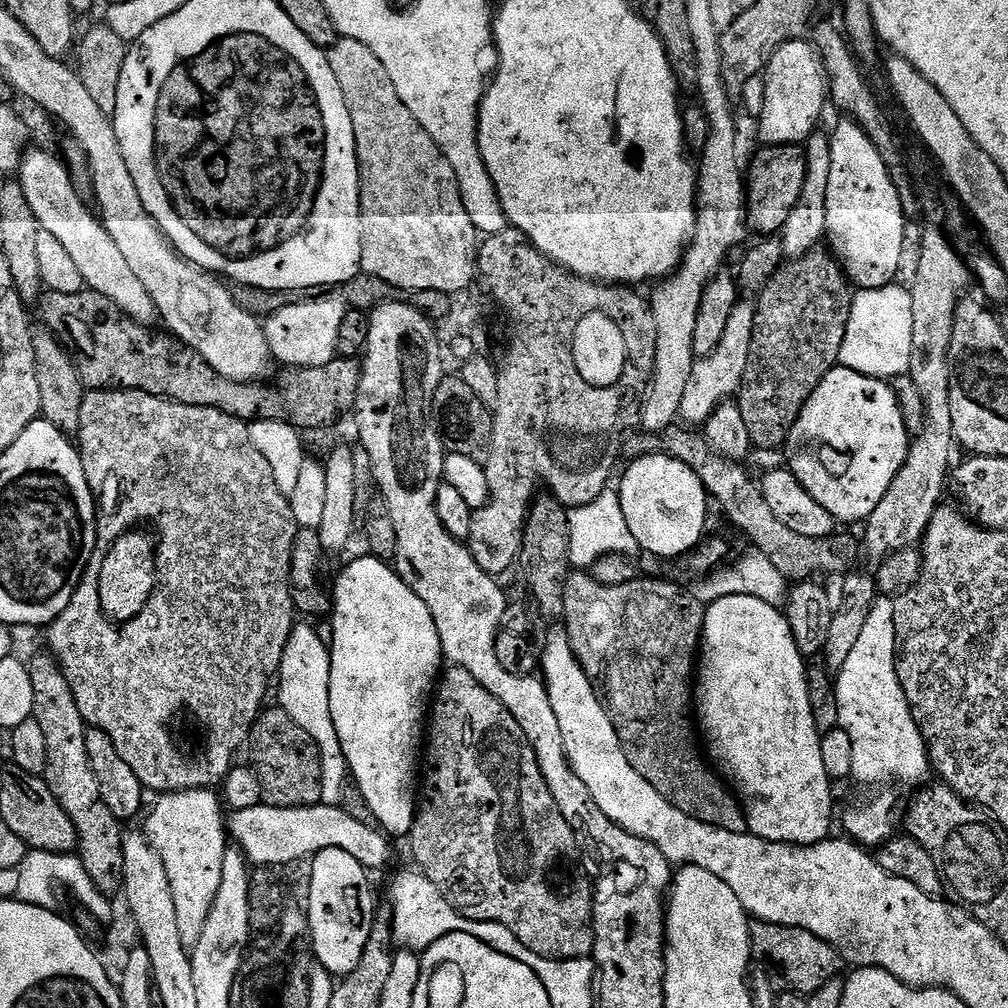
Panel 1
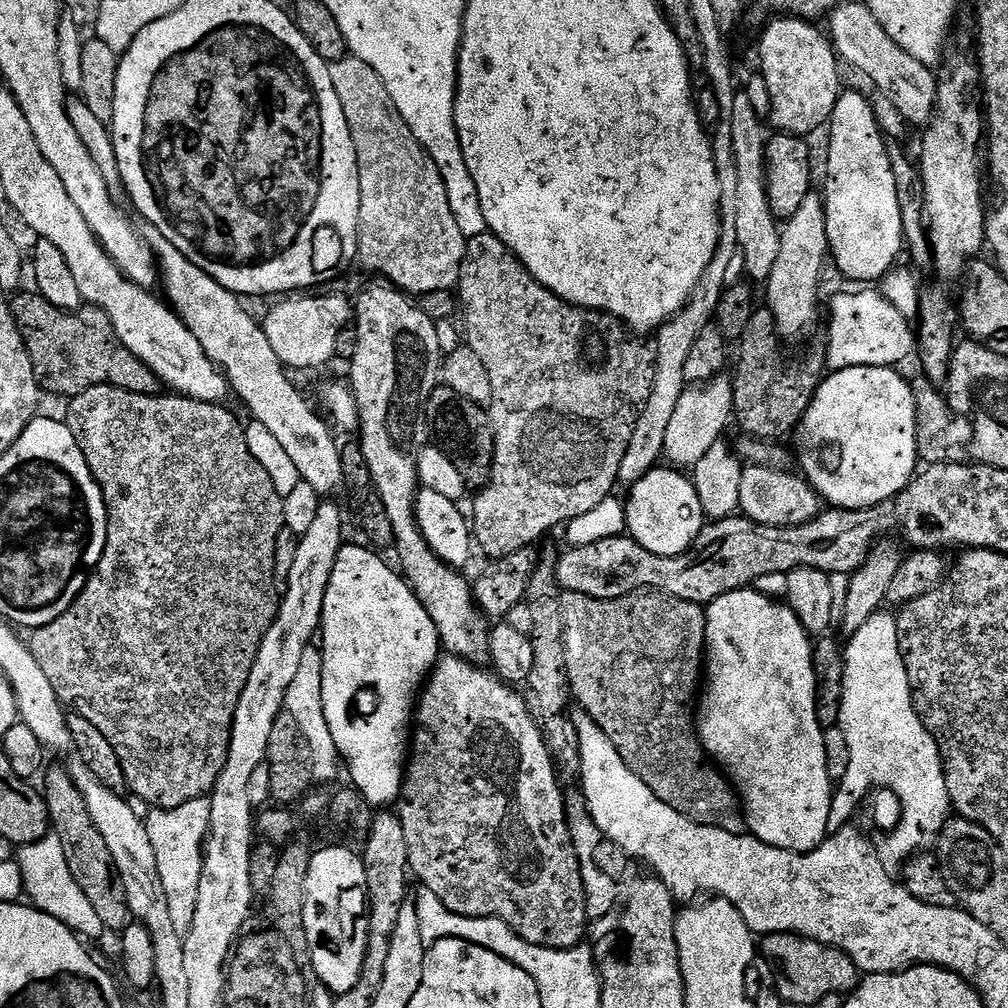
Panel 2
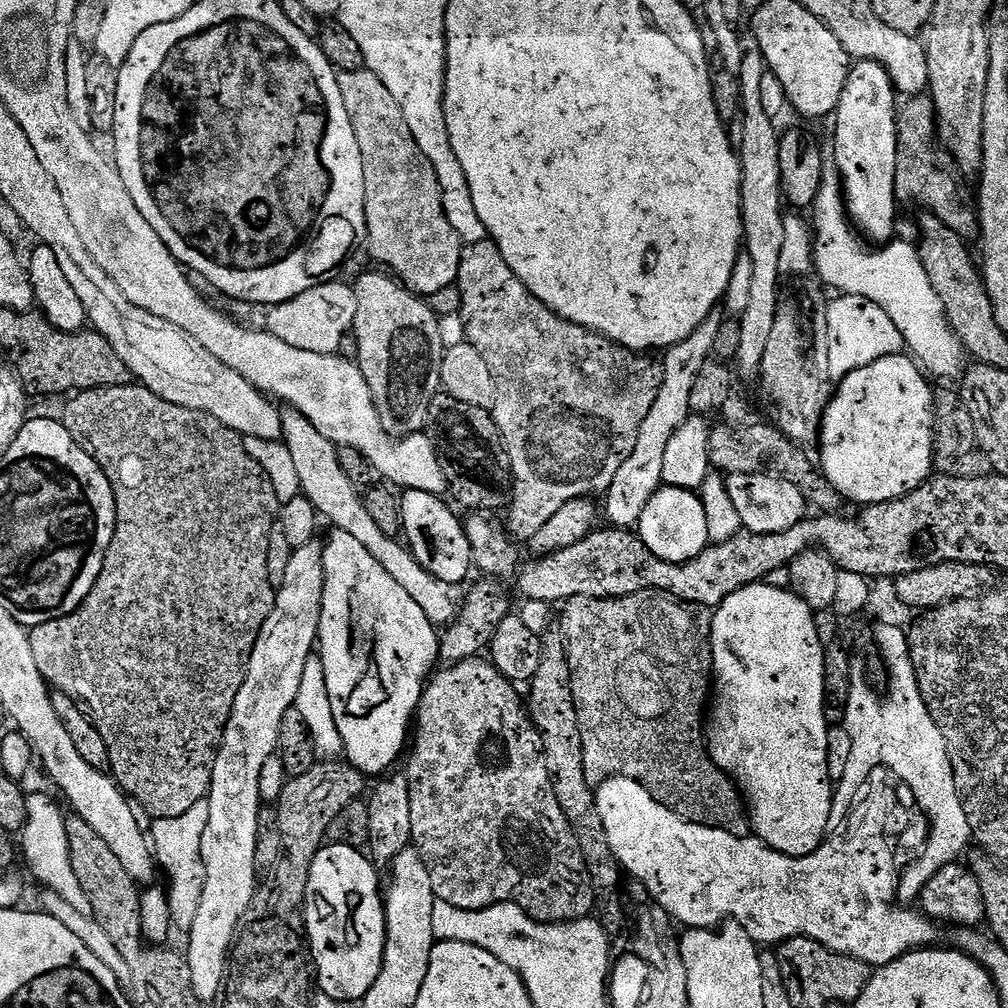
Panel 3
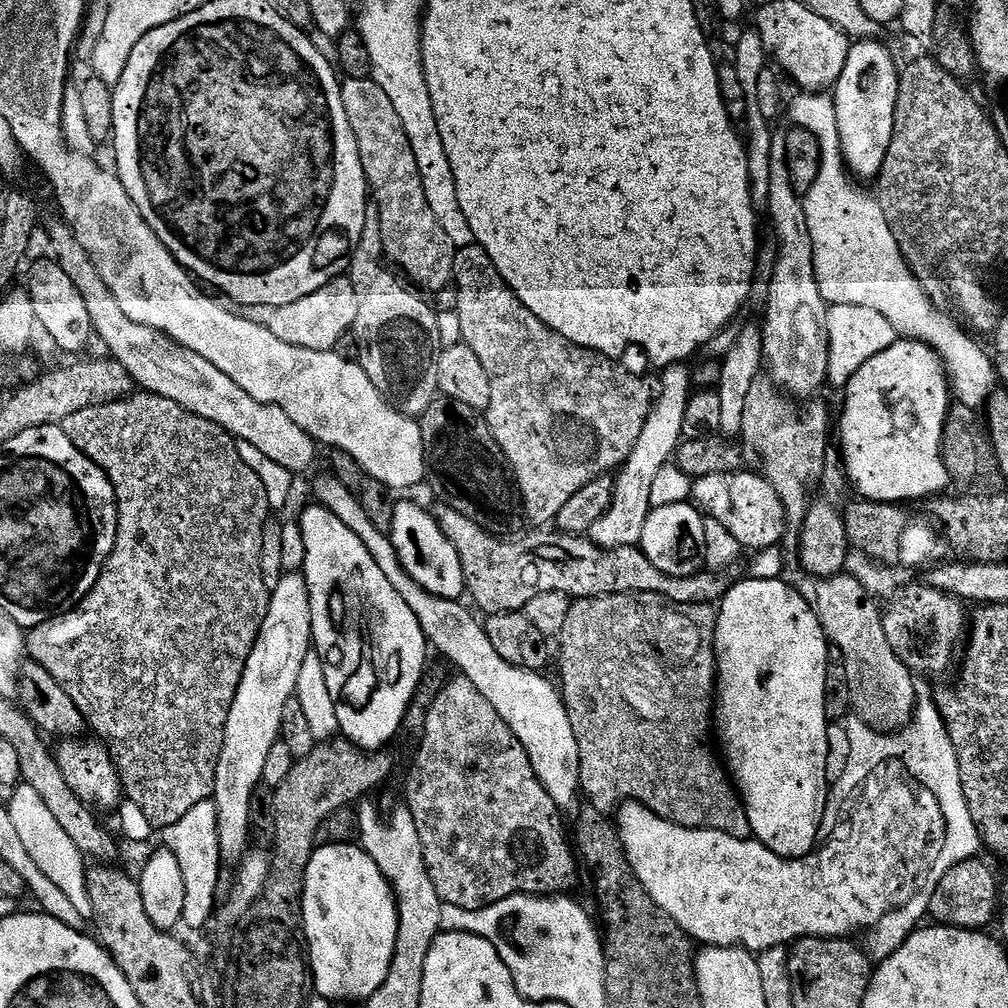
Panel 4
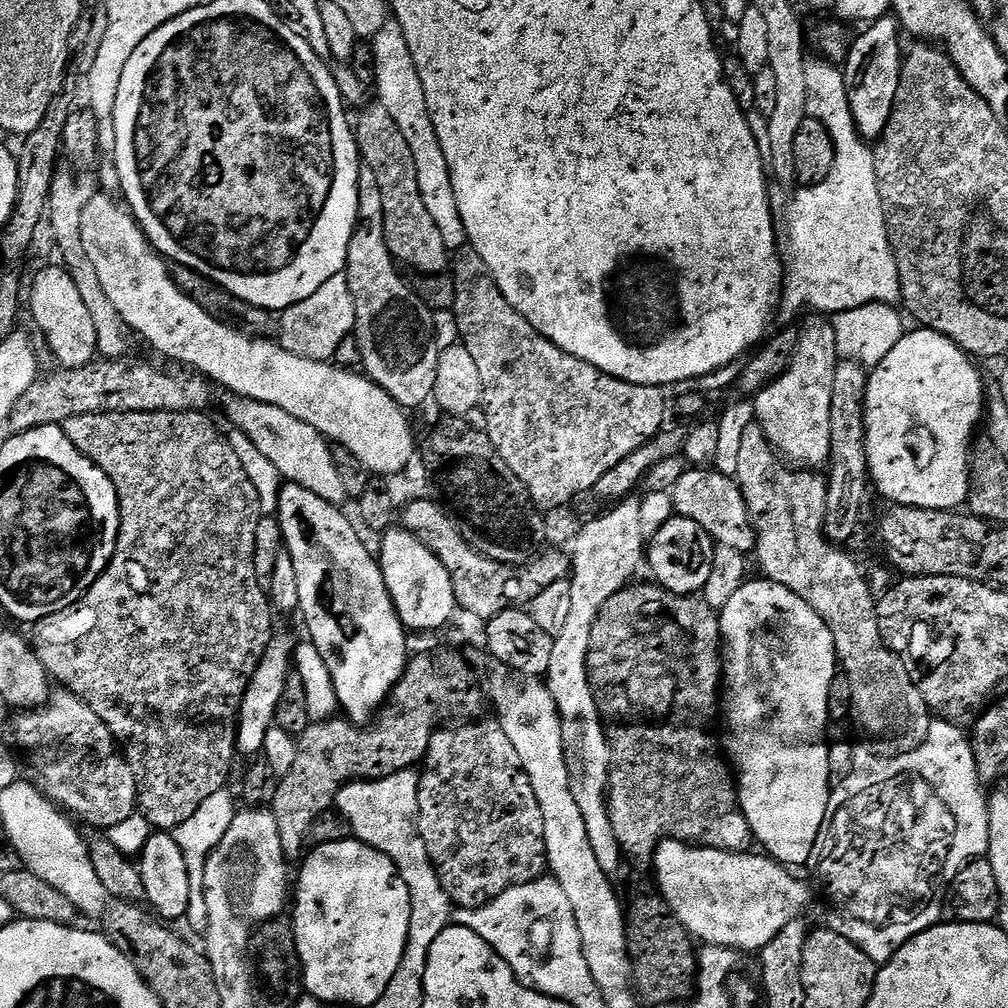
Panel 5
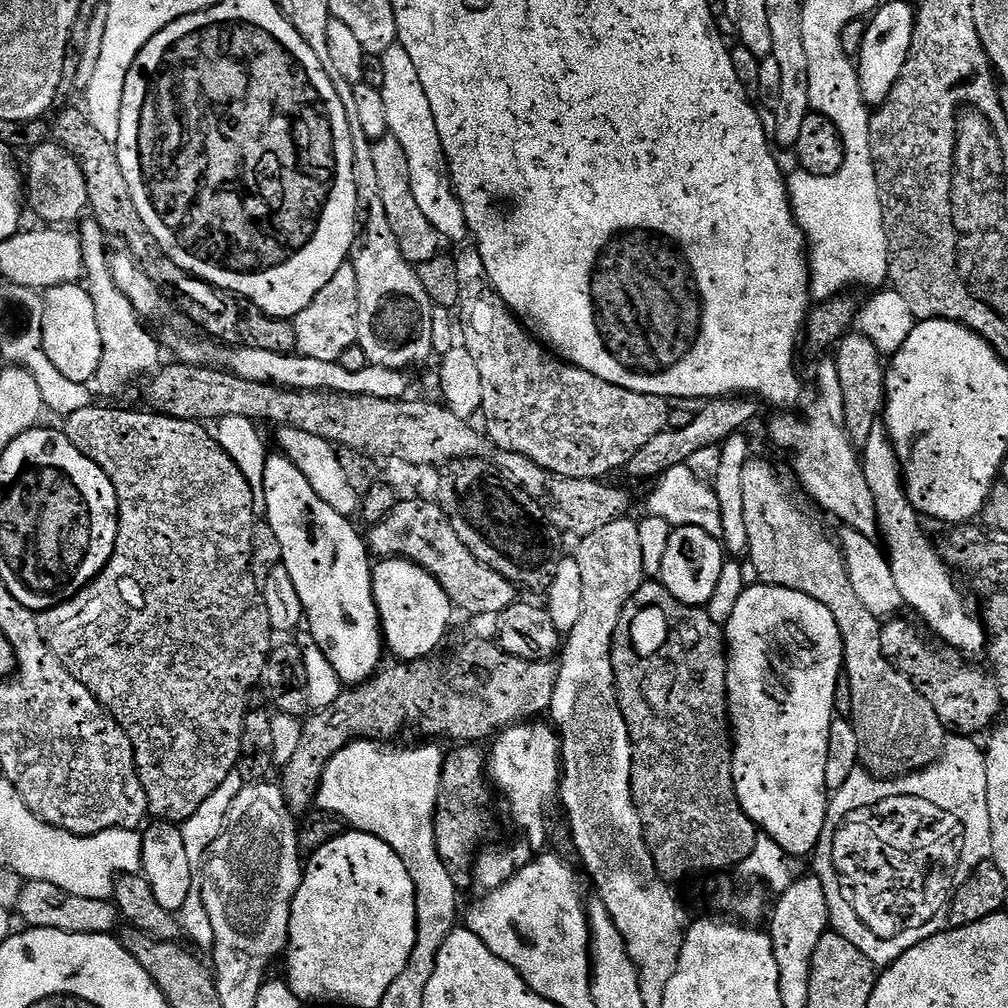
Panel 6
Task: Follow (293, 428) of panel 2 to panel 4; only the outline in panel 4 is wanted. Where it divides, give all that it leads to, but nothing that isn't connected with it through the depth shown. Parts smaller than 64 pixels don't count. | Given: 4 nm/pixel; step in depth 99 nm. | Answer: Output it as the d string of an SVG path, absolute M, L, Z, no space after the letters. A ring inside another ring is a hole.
M328 474L325 480L320 480L316 484L316 496L319 507L330 510L334 518L342 520L342 526L350 526L354 534L362 540L366 550L370 550L370 558L378 562L378 570L386 574L390 586L402 594L402 602L414 610L414 618L424 631L424 637L428 640L433 649L441 652L439 654L459 675L466 677L498 710L498 718L510 726L514 738L522 742L530 762L534 766L534 774L542 782L542 786L554 798L554 802L560 808L561 813L575 813L578 808L576 796L580 792L580 755L578 754L578 742L574 734L574 726L568 717L568 711L564 705L564 698L561 689L555 683L547 680L547 675L531 672L518 666L510 666L498 650L494 650L494 645L490 643L490 638L486 634L483 623L475 620L466 609L463 603L453 600L440 600L434 594L422 590L410 574L402 566L398 554L392 545L392 537L389 533L378 530L370 518L366 518L366 510L362 510L360 497L357 493L346 490L342 482L338 482L336 477Z

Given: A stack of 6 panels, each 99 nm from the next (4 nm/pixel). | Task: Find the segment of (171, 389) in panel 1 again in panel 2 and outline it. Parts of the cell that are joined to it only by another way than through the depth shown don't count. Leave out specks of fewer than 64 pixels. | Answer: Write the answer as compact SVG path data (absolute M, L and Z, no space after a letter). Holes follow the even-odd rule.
M35 291L23 292L16 294L21 296L11 297L12 316L30 354L36 378L45 389L57 388L64 398L103 384L147 396L161 391L160 380L118 338L110 318L101 308L81 306L77 312L63 312L58 306L50 306Z

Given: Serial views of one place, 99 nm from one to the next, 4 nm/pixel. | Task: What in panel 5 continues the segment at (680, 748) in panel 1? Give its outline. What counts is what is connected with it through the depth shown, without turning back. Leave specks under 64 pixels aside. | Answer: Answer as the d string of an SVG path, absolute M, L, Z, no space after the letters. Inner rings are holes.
M655 582L649 584L633 583L623 588L598 614L590 638L588 651L588 677L592 683L592 692L602 705L603 715L610 727L608 739L612 746L614 763L608 773L608 813L614 826L614 834L620 843L621 853L628 856L640 868L651 869L654 864L656 845L661 840L680 840L683 844L695 844L701 848L717 848L723 852L747 852L753 847L754 837L746 822L746 814L740 808L738 780L722 751L722 744L716 741L712 733L712 719L722 704L722 637L720 635L720 617L717 609L711 608L703 598L695 595L679 596L667 592Z

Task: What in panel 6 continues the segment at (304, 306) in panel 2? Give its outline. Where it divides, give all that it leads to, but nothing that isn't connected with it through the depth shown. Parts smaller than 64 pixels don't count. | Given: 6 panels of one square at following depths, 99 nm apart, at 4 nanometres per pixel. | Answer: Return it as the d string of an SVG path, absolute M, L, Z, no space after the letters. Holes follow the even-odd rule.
M351 263L342 265L338 274L318 290L314 302L306 306L292 320L296 352L306 358L319 358L321 362L334 362L342 350L356 343L358 330L358 278L354 278Z

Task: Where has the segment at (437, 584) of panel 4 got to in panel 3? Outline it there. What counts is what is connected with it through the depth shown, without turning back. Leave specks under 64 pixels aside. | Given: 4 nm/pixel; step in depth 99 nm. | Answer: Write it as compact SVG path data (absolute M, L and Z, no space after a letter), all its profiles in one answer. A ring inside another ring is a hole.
M407 489L400 496L400 523L403 539L413 558L434 578L449 586L455 586L467 578L468 571L473 571L472 547L468 535L464 533L462 520L459 520L444 502L434 494Z

